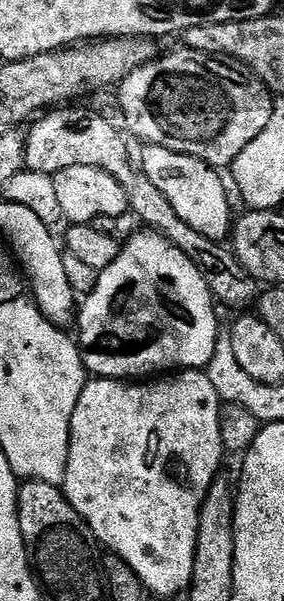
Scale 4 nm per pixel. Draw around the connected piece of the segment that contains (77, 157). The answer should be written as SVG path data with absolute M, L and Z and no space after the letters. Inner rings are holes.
M75 105L52 110L35 121L37 123L33 127L33 135L27 143L26 166L32 171L52 176L56 171L69 169L73 165L106 169L127 190L130 210L136 211L148 223L144 224L152 232L165 236L174 247L181 249L181 253L185 253L185 257L192 259L204 275L209 277L209 289L222 306L224 303L227 307L243 307L251 298L252 302L260 294L260 284L239 264L234 250L227 248L226 251L223 243L209 241L209 237L203 237L197 229L191 229L177 215L177 209L169 205L169 197L165 197L157 185L146 182L138 166L131 167L127 160L128 136L121 130L120 124L106 119L99 111L86 111L83 107L71 106Z

